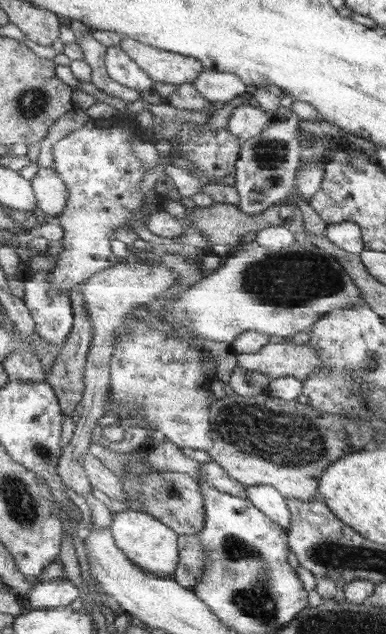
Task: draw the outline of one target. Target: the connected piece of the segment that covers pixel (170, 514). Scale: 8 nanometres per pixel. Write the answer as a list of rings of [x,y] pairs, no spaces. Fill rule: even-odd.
[[[152,472],[149,475],[135,479],[128,473],[120,474],[126,491],[130,494],[129,500],[138,500],[142,503],[143,512],[154,515],[160,522],[175,530],[179,535],[198,535],[205,529],[206,508],[202,495],[201,484],[197,478],[181,472]]]

